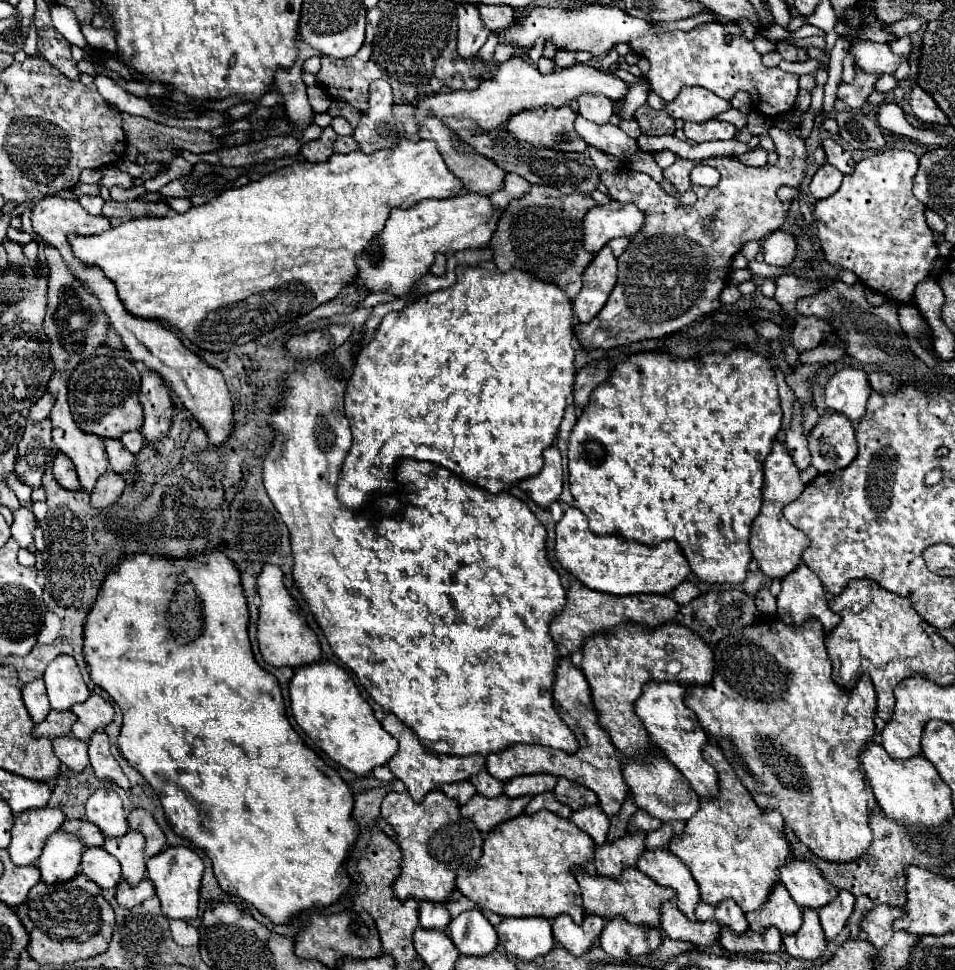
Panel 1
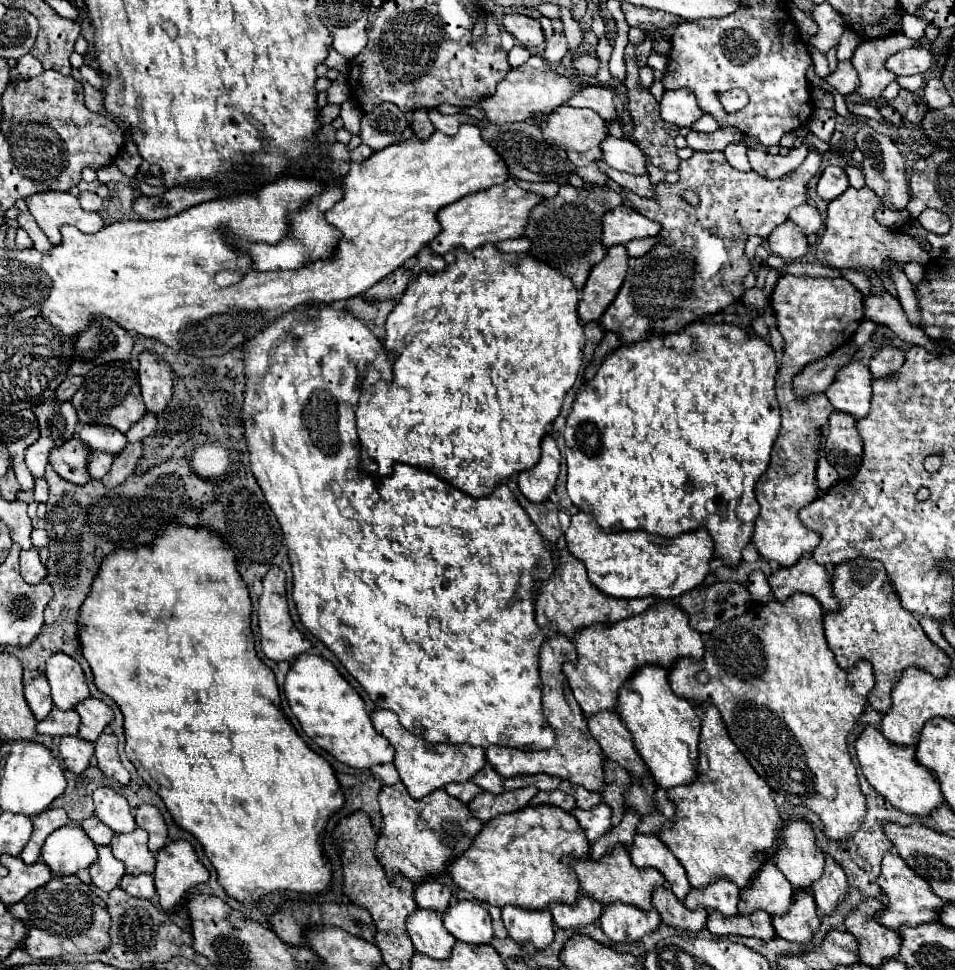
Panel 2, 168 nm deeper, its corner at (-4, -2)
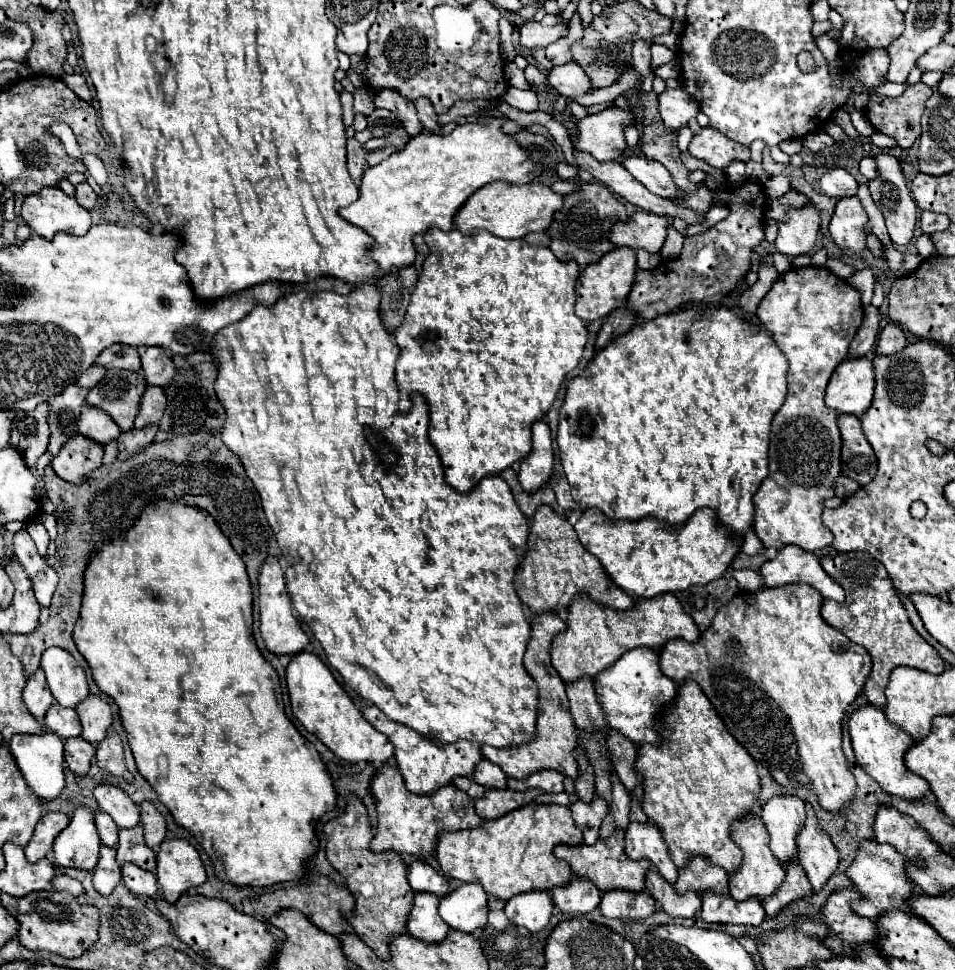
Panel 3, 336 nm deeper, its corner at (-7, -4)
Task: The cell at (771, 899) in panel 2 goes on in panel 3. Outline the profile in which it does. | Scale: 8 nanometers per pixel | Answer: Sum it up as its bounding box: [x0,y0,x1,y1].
[729,814,785,900]

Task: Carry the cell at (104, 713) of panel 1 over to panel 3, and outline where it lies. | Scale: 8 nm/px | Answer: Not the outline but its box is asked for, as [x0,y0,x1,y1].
[77,696,111,744]

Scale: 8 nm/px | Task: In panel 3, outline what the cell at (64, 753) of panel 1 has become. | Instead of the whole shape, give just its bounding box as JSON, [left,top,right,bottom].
[65,736,95,776]

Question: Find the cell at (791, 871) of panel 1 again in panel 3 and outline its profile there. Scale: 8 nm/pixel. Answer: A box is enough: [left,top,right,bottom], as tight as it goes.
[761,796,805,864]

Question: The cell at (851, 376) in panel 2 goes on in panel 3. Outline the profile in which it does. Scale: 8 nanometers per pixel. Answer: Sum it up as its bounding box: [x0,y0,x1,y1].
[825,358,875,416]

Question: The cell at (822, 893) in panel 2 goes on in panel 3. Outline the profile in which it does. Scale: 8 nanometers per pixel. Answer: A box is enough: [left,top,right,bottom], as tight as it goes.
[797,802,839,890]

